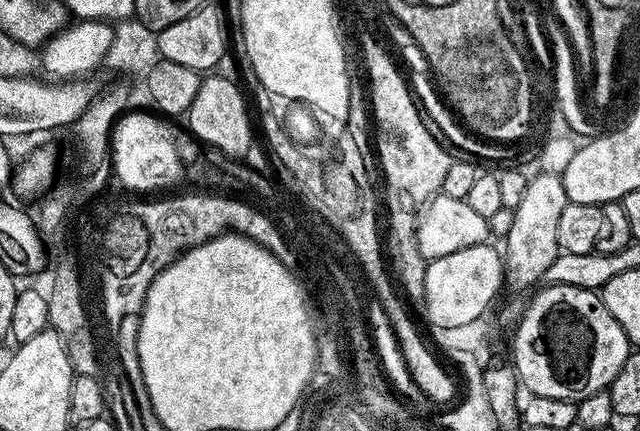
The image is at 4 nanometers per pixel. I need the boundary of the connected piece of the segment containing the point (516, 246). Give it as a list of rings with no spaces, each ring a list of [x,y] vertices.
[[[540,172],[537,175],[537,178],[529,177],[526,196],[522,196],[522,204],[518,204],[514,210],[514,224],[510,224],[510,232],[506,235],[508,247],[502,250],[506,263],[504,280],[507,289],[531,291],[537,285],[535,282],[539,283],[543,279],[546,268],[554,264],[557,254],[561,253],[558,220],[562,217],[562,208],[566,208],[569,202],[564,179],[558,174]]]

